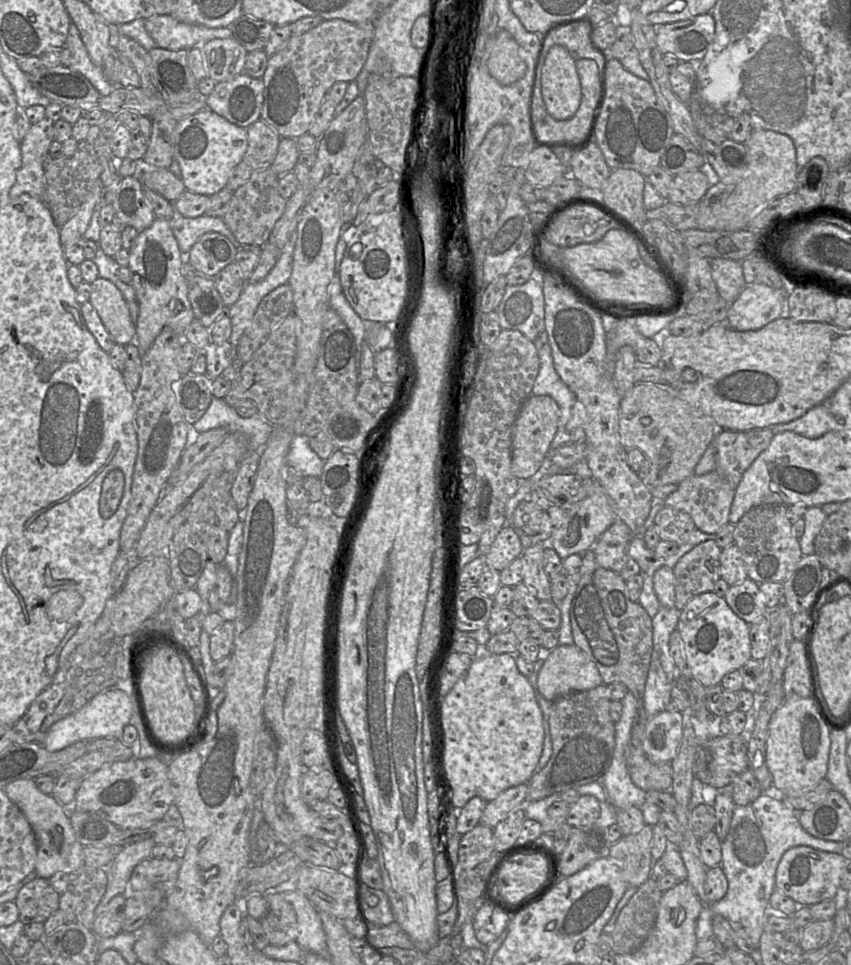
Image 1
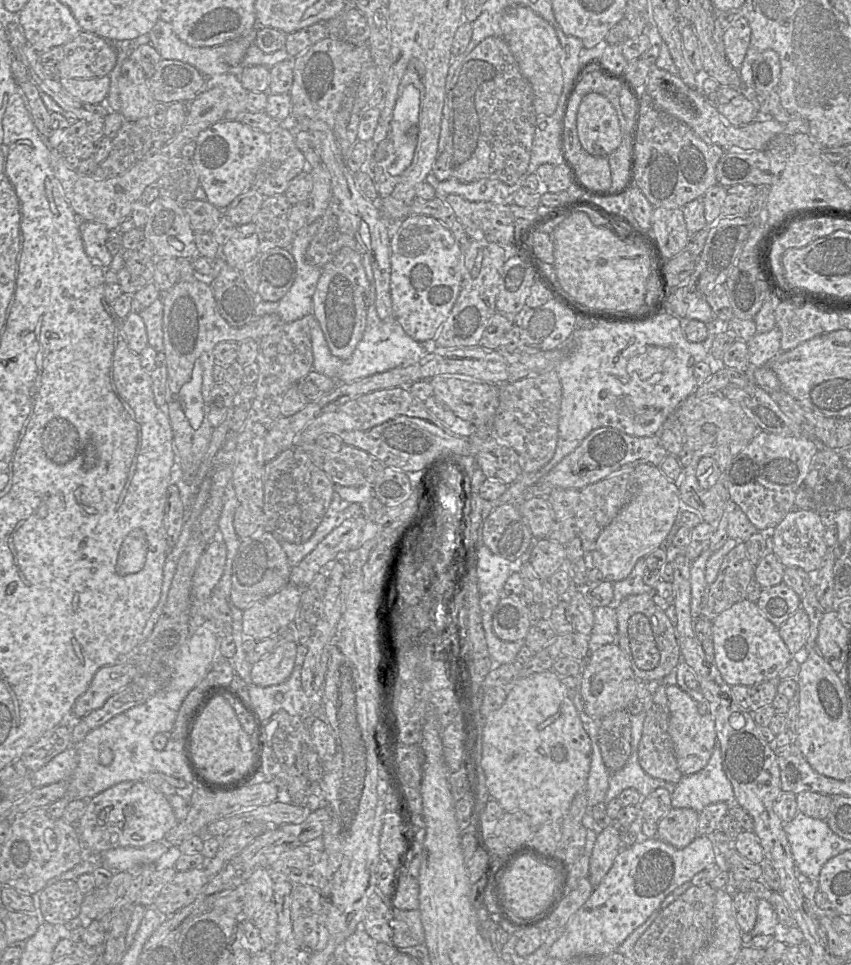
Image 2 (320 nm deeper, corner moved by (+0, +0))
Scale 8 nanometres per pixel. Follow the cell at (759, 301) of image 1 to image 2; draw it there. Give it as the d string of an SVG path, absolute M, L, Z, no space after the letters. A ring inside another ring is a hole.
M776 326L770 331L756 333L746 342L748 361L752 369L764 367L781 352L781 333Z

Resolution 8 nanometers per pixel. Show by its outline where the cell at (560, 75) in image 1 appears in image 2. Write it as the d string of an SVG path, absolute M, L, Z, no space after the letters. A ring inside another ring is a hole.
M586 94L577 109L576 128L579 141L589 154L607 158L621 144L623 132L617 112L601 94Z

